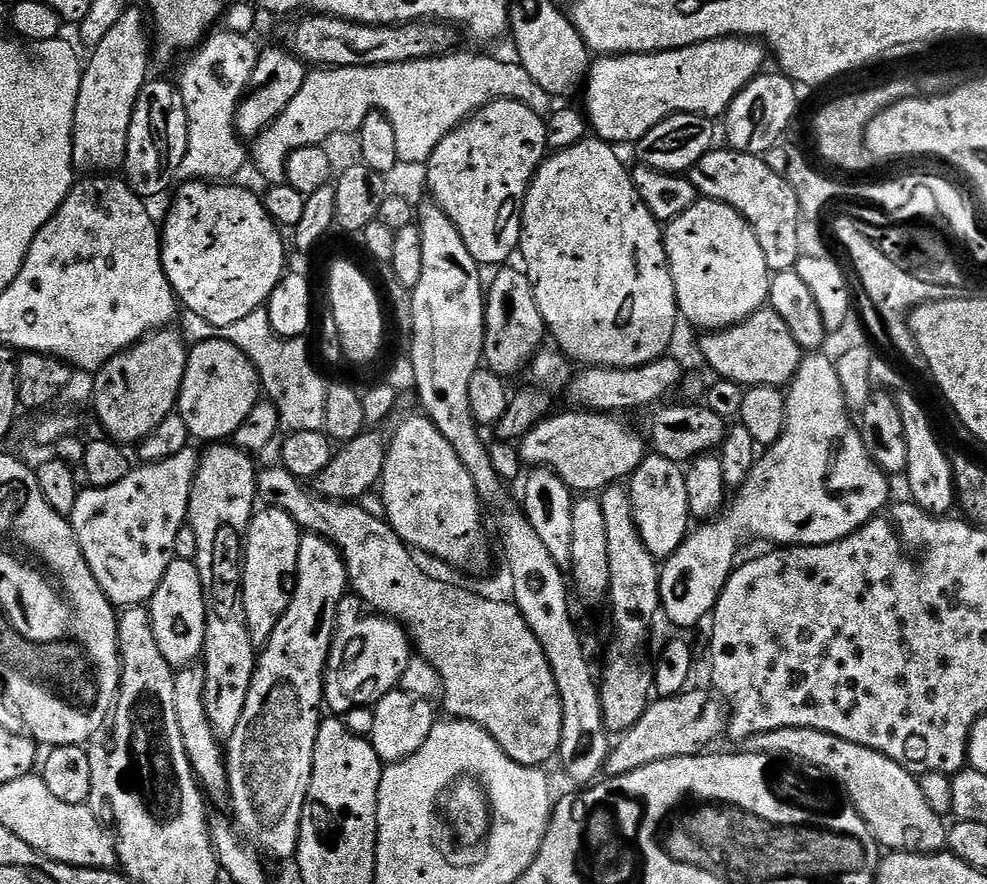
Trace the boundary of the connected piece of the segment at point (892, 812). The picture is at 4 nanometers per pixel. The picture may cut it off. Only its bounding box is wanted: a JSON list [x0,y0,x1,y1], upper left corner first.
[746,728,949,854]

